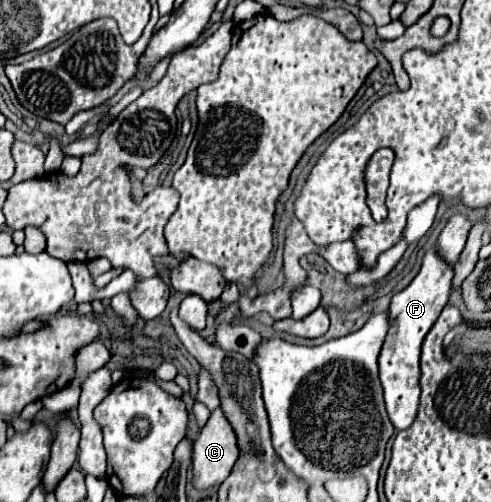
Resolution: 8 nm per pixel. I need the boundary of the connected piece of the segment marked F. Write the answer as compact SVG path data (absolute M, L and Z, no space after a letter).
M430 249L424 255L420 273L412 279L412 283L406 289L396 293L390 301L390 309L388 309L390 329L388 329L386 341L378 357L378 367L380 367L380 383L384 389L386 411L396 431L408 429L416 417L418 397L420 397L420 385L418 385L420 347L422 347L426 333L430 331L430 327L434 325L442 307L448 301L450 287L452 287L452 275L454 275L452 267L436 255L436 249Z

